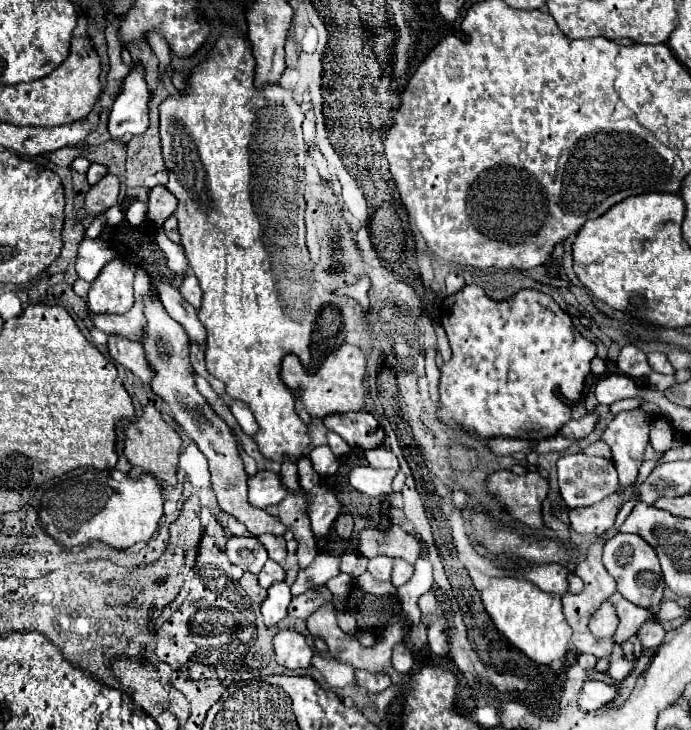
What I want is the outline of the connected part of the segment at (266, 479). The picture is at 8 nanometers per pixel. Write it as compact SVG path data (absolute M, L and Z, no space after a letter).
M269 470L251 476L247 480L247 486L249 486L249 502L255 508L267 508L279 504L287 496L287 490L281 486L281 476Z

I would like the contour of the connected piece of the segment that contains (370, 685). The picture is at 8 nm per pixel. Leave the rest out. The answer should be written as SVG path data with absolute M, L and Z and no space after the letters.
M355 670L355 680L359 686L363 686L365 690L373 692L373 694L379 694L383 692L385 688L391 686L391 678L389 676L383 676L383 674L371 674L367 670Z

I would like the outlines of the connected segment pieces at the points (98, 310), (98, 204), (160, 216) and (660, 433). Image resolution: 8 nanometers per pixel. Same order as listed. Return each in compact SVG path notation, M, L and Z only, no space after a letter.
M111 260L89 288L87 304L93 314L125 314L131 310L135 268L123 260Z
M105 174L95 186L91 186L91 190L87 192L85 198L85 212L87 216L95 218L97 214L105 212L107 208L115 206L118 203L120 192L120 182L117 176L113 174Z
M155 186L149 192L149 212L147 218L155 226L163 226L163 222L177 210L177 198L165 188L165 186Z
M657 418L653 424L651 424L651 446L663 454L671 448L671 438L673 438L673 432L671 432L671 424L665 420L665 418Z

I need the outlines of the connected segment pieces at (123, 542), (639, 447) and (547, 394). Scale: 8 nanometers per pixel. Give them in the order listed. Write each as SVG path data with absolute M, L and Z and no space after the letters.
M139 474L135 478L123 478L121 482L115 480L111 484L111 500L83 524L83 528L75 528L75 532L67 532L63 540L59 540L59 546L63 550L71 550L81 544L91 544L91 542L105 542L107 546L115 550L125 550L131 548L137 542L147 542L153 532L159 526L159 520L163 518L163 488L151 474Z
M635 408L615 414L615 418L601 432L601 440L613 452L621 486L629 486L639 472L645 446L649 444L649 422L649 414Z
M465 286L443 300L441 322L453 350L453 358L441 368L441 408L437 410L437 416L443 422L471 436L503 436L539 442L555 436L563 424L571 420L571 408L581 400L583 382L591 372L595 344L573 328L569 314L561 310L547 294L537 290L521 290L511 300L495 302L483 292L483 288Z

